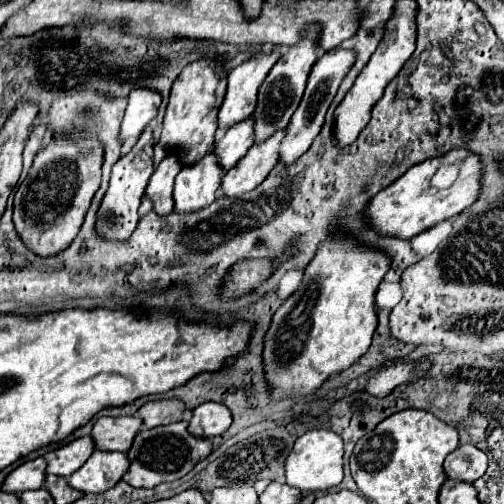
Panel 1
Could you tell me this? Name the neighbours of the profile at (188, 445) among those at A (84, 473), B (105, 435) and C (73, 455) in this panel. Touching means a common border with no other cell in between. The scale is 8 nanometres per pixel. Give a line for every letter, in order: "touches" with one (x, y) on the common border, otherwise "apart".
A: touches (127, 465)
B: touches (132, 440)
C: apart

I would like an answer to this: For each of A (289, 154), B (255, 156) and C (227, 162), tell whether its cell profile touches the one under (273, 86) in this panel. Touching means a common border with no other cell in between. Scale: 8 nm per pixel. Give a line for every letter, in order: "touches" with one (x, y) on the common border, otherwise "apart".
A: touches (302, 94)
B: touches (269, 139)
C: touches (252, 133)

